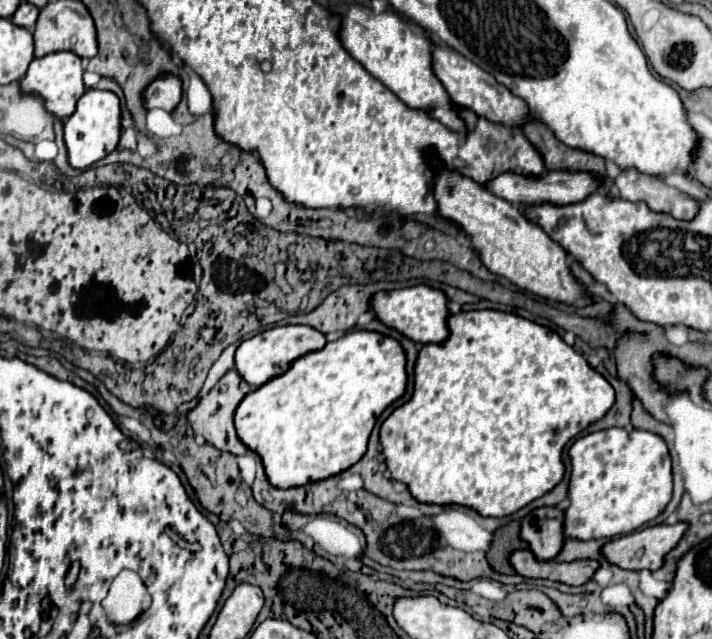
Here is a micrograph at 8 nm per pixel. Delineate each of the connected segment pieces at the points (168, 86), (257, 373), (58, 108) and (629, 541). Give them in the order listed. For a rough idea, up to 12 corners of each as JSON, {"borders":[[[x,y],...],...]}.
{"borders":[[[164,76],[144,90],[146,108],[172,112],[182,98],[180,78]],[[276,326],[236,350],[256,390],[300,356],[322,350],[312,326]],[[74,52],[34,58],[20,80],[58,118],[86,92]],[[658,524],[604,544],[608,562],[658,570],[688,530]]]}

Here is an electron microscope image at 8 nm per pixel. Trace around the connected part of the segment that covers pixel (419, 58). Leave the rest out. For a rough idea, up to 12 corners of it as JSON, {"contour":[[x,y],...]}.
{"contour":[[350,6],[344,48],[410,108],[464,132],[432,44],[398,14]]}

